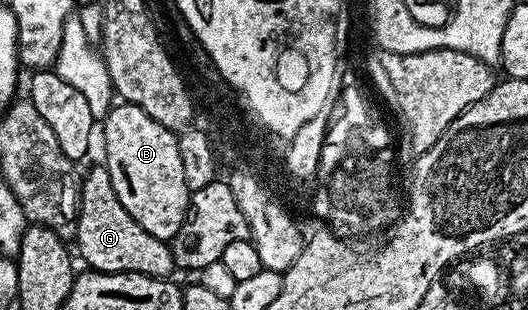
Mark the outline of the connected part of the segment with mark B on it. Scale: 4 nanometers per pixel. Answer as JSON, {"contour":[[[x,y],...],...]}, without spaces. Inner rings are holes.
{"contour":[[[125,102],[115,103],[102,125],[100,136],[102,132],[102,140],[106,143],[104,167],[112,178],[112,190],[116,190],[120,206],[124,206],[124,210],[128,210],[148,234],[167,242],[173,241],[190,208],[191,194],[188,182],[184,182],[177,135],[160,126],[156,118],[148,118],[140,106]]]}

